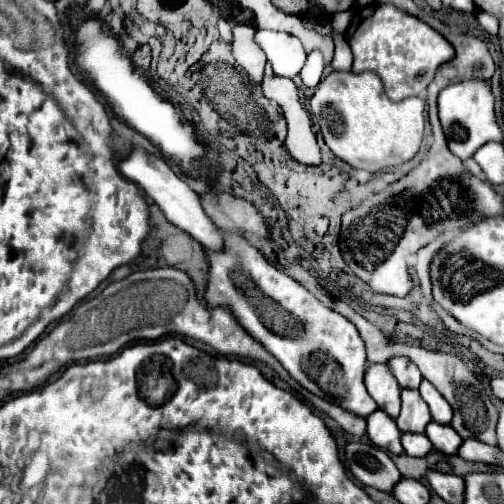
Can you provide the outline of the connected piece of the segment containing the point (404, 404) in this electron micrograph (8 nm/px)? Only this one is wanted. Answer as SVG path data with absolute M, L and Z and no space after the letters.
M403 389L401 391L401 415L397 417L397 427L403 431L403 433L425 433L425 427L431 423L431 413L429 413L429 407L427 403L419 397L417 391L413 389Z

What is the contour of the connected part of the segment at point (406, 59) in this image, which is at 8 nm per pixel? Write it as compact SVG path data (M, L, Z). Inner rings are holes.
M367 5L355 11L347 29L347 41L355 57L353 71L375 71L383 81L385 93L393 101L413 95L423 97L427 85L433 81L437 67L455 57L453 47L439 33L435 33L435 29L415 19L413 15L395 9L393 5Z

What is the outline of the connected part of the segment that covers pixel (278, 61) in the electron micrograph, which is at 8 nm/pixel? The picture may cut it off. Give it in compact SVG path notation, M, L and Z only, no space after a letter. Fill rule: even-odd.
M257 29L253 39L263 49L263 53L267 55L267 61L271 63L277 75L295 77L301 71L307 53L297 37L281 31Z

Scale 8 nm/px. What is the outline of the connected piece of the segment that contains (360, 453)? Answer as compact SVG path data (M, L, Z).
M349 443L347 445L347 465L351 473L367 487L375 487L391 495L395 481L401 481L401 473L395 469L389 453L375 445Z

